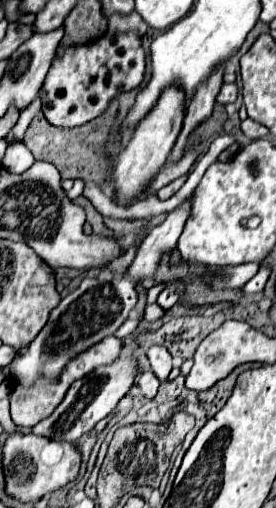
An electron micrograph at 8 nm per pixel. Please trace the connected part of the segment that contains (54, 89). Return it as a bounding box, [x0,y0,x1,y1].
[42,30,146,128]

